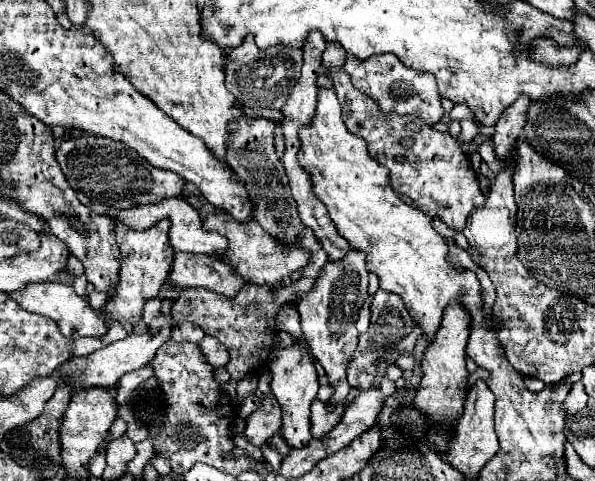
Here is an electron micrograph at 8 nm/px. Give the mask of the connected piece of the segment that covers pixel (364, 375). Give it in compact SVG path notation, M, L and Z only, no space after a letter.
M378 290L374 294L374 300L372 300L372 324L368 328L366 334L360 336L360 342L358 342L358 348L352 356L352 362L348 364L348 384L350 386L360 386L362 390L368 390L372 384L374 384L374 378L376 378L376 360L384 354L384 350L388 346L394 346L396 342L400 342L406 334L410 334L412 330L412 316L408 314L402 298L398 298L398 294L392 294L392 292L386 292L386 290Z

